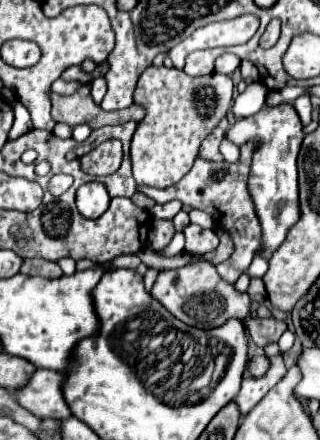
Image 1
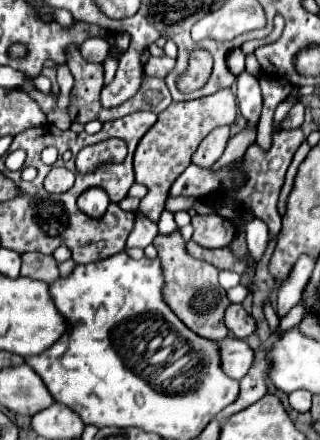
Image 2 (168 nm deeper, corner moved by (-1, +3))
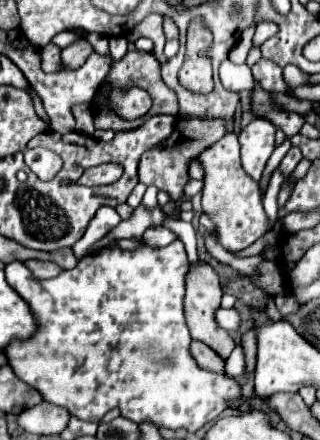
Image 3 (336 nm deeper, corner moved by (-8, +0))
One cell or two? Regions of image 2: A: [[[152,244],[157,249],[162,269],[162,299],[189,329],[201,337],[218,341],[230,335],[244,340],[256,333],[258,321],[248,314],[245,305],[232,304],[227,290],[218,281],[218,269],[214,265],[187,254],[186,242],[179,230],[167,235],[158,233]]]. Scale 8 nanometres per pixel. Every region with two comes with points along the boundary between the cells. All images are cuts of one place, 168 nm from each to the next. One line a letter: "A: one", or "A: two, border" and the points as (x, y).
A: two, border (231, 304), (223, 311), (224, 325), (231, 334)

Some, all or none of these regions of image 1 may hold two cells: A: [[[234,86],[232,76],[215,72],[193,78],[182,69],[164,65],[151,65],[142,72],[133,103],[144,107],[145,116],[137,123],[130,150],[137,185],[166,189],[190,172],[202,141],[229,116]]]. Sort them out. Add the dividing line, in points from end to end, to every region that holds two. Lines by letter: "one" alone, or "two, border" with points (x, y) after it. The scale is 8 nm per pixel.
A: one

